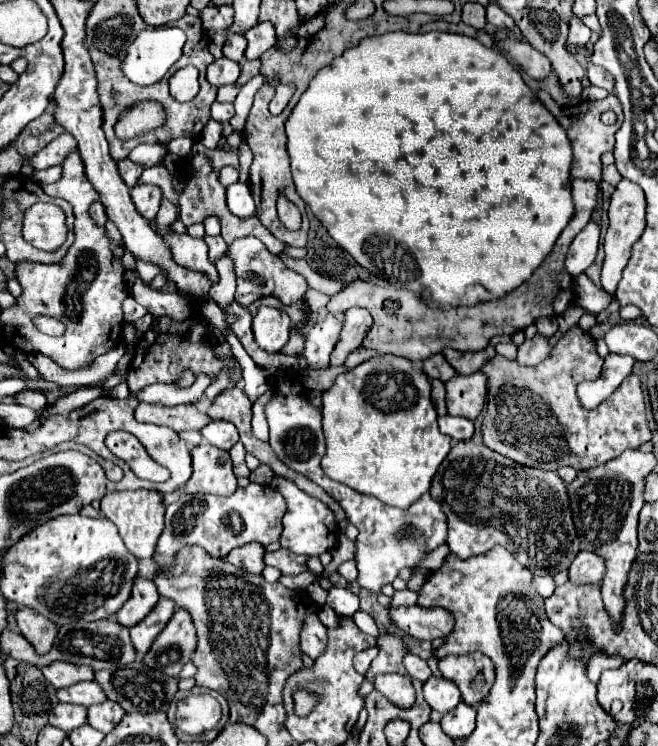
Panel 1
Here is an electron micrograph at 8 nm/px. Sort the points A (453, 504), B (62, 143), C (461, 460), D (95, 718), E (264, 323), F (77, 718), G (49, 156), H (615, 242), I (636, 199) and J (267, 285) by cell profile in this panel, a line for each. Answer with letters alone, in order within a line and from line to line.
A C
B G
D
E
F
H I
J

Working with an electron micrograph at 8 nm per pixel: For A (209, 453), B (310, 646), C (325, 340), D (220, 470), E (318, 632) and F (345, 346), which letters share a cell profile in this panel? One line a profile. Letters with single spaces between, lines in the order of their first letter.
A D
B E
C
F

